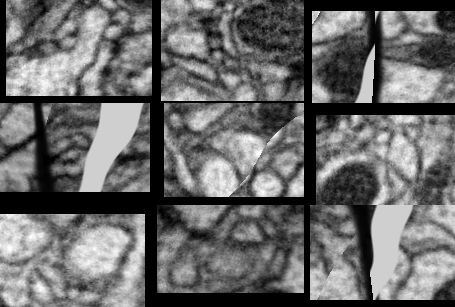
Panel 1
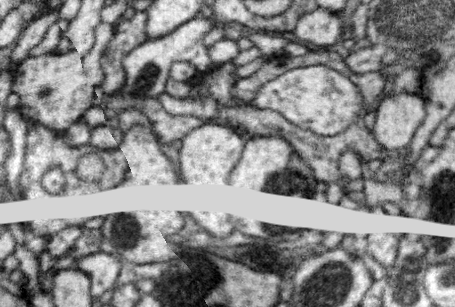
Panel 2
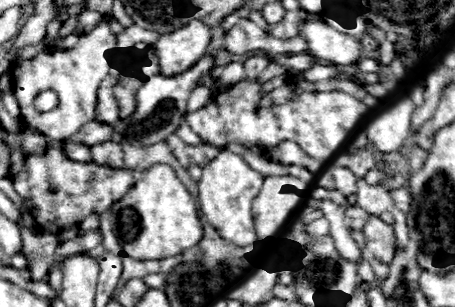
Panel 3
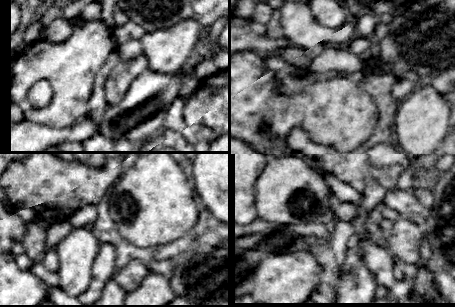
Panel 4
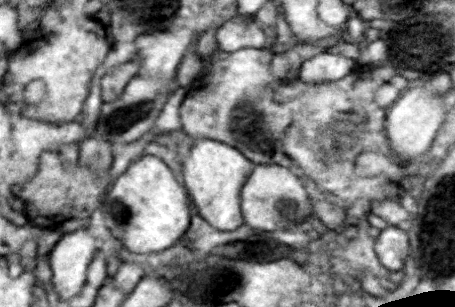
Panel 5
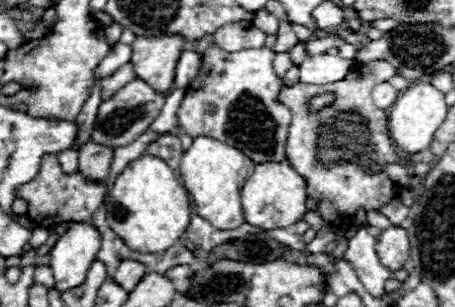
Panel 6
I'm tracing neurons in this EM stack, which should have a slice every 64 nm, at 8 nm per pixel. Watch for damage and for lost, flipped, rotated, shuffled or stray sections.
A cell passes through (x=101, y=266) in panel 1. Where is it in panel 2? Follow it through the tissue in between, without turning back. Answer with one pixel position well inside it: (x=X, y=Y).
(x=399, y=115)

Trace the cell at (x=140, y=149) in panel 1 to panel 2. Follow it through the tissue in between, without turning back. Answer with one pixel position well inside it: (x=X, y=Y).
(x=293, y=50)

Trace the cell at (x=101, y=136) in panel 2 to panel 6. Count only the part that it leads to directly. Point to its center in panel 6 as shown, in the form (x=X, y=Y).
(x=96, y=162)

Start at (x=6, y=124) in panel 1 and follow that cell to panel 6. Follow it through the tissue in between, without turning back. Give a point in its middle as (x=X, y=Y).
(x=156, y=61)

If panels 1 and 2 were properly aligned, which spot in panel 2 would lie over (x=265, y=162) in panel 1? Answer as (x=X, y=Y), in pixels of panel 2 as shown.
(x=103, y=300)

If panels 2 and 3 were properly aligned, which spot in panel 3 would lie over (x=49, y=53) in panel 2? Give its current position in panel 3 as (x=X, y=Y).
(x=48, y=54)

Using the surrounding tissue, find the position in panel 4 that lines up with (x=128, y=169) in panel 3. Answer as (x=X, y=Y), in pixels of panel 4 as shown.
(x=108, y=160)

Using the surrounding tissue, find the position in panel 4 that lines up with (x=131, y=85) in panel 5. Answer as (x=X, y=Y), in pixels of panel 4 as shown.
(x=134, y=86)

